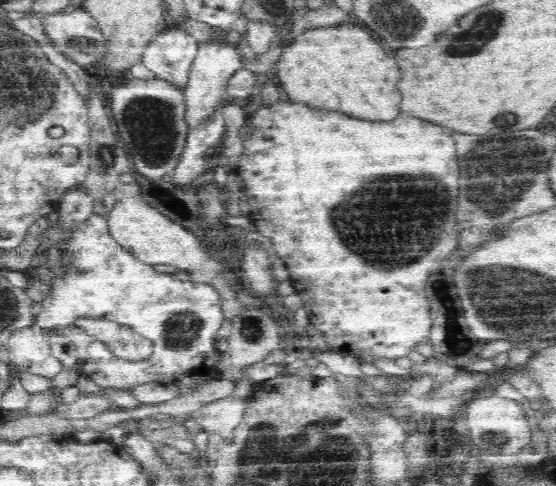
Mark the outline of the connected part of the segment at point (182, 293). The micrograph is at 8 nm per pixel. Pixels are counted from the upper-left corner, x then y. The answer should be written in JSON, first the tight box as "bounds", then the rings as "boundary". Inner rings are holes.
{"bounds":[35,214,225,394],"boundary":[[[91,214],[83,223],[74,227],[73,235],[65,241],[65,245],[59,245],[59,250],[70,257],[70,271],[64,276],[50,283],[49,295],[42,301],[42,310],[35,317],[35,324],[43,328],[50,334],[65,336],[75,345],[78,355],[78,370],[85,376],[94,377],[94,382],[102,387],[116,387],[116,389],[130,390],[143,383],[169,383],[178,385],[179,394],[189,393],[191,384],[198,384],[199,379],[209,382],[211,379],[219,379],[215,370],[215,363],[219,361],[219,351],[215,349],[217,331],[225,323],[220,295],[209,280],[185,281],[185,279],[175,279],[171,274],[157,273],[154,267],[142,263],[136,259],[124,247],[115,241],[109,232],[107,216]],[[103,318],[115,321],[131,327],[131,329],[150,339],[155,345],[155,355],[149,356],[146,360],[129,361],[122,360],[114,355],[106,343],[87,335],[83,329],[75,327],[75,319]]]}

